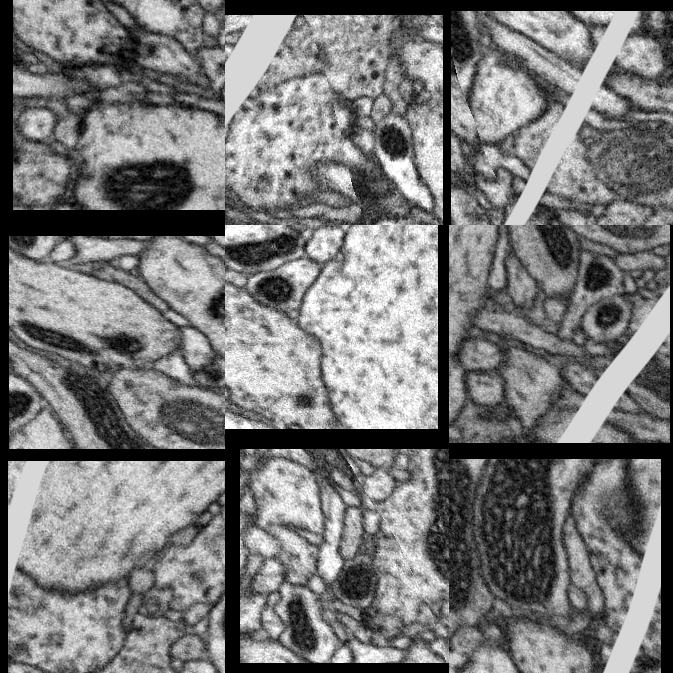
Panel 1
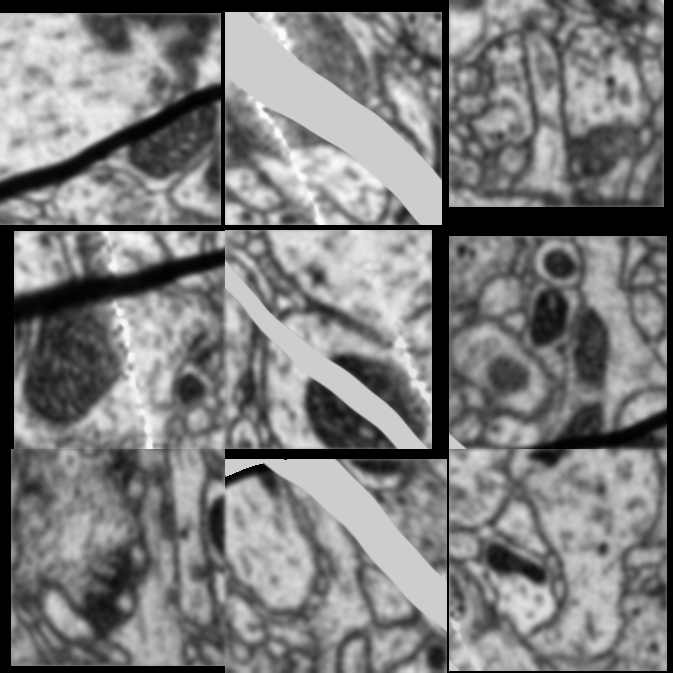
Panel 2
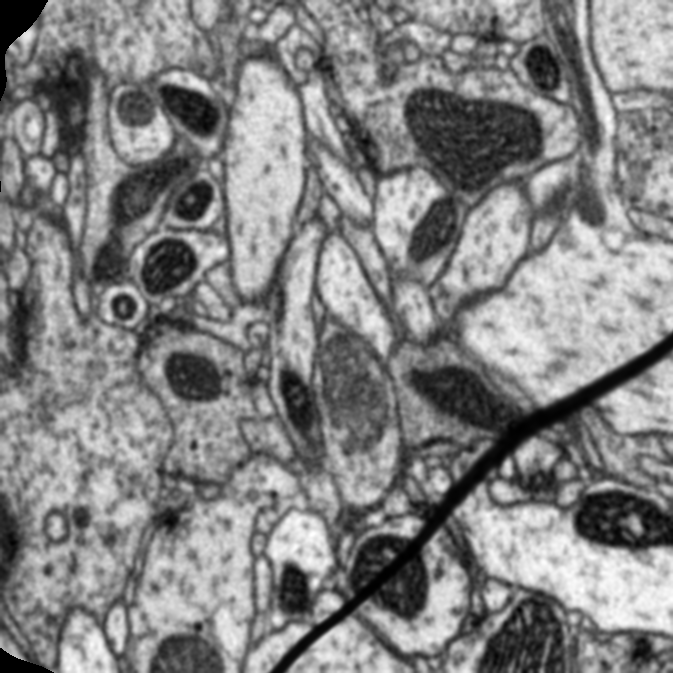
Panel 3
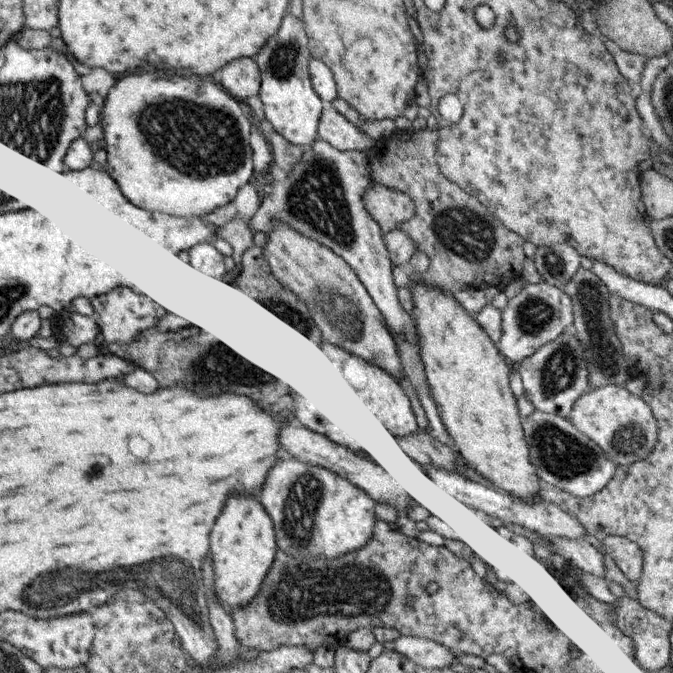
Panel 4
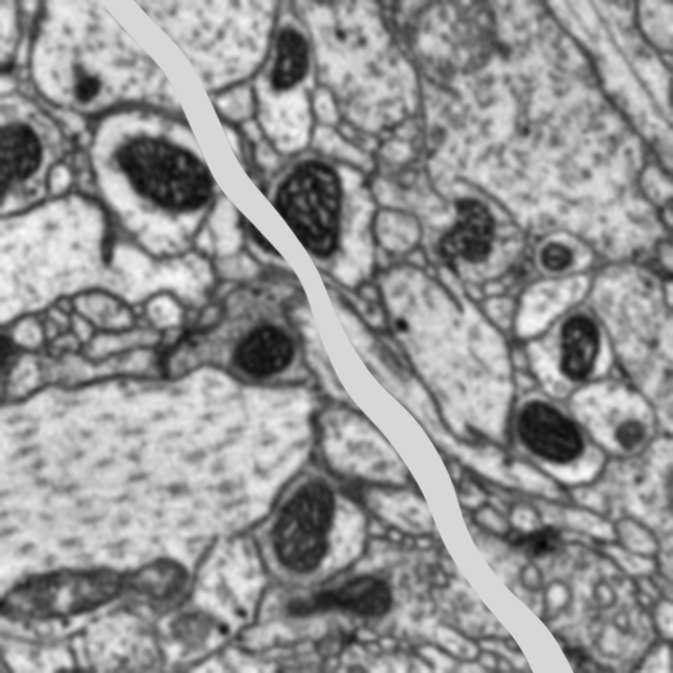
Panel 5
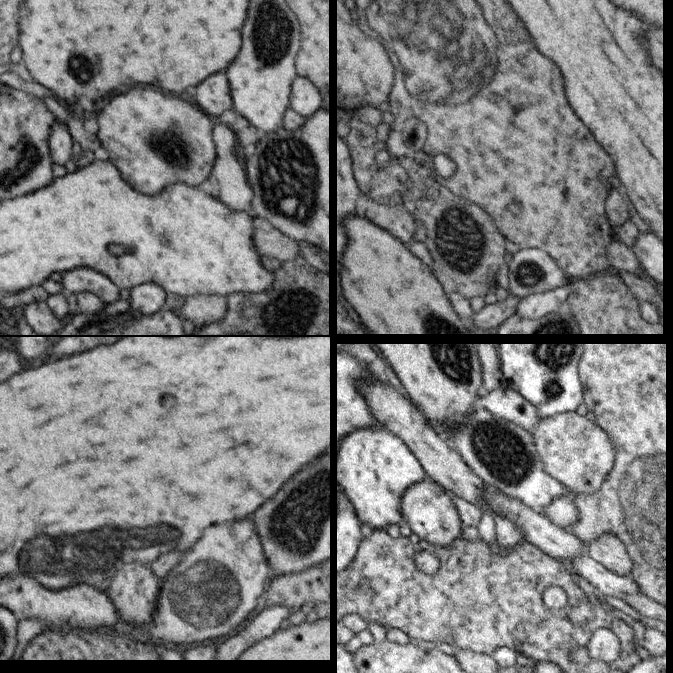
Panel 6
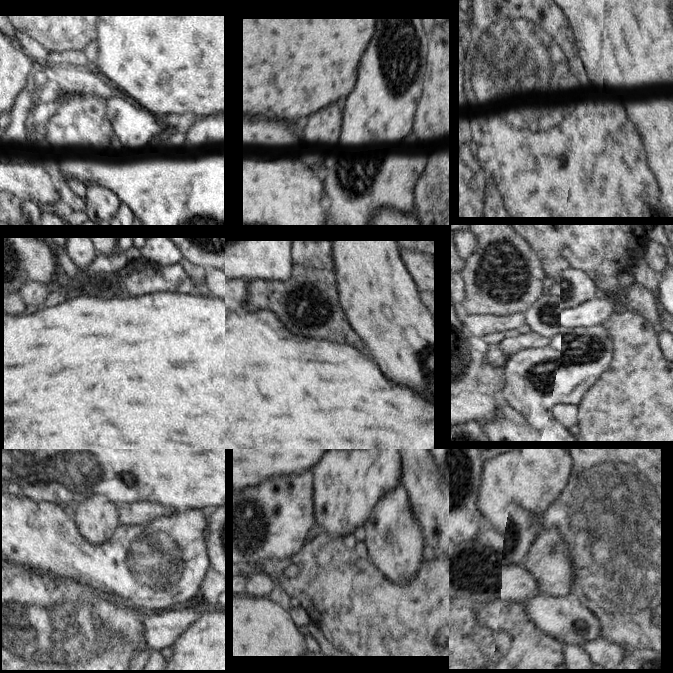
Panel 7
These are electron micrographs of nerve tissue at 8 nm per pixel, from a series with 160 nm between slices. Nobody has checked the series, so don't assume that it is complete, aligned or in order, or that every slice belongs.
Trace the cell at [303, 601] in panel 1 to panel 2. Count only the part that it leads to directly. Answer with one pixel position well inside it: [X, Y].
[238, 613]

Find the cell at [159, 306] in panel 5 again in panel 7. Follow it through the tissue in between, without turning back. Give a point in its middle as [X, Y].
[158, 250]

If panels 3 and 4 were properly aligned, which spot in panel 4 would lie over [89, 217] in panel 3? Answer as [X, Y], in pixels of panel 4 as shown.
[623, 318]

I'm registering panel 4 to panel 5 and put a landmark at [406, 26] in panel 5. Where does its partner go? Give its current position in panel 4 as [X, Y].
[403, 9]

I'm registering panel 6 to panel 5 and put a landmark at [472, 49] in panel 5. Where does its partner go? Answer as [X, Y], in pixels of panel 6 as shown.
[450, 65]

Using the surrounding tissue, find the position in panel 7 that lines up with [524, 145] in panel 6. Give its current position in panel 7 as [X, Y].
[589, 161]

